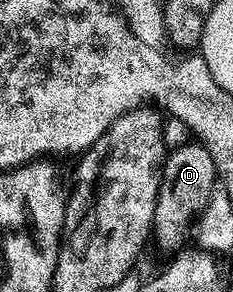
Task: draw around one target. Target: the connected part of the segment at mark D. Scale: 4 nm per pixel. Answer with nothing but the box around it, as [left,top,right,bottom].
[153,142,217,253]

